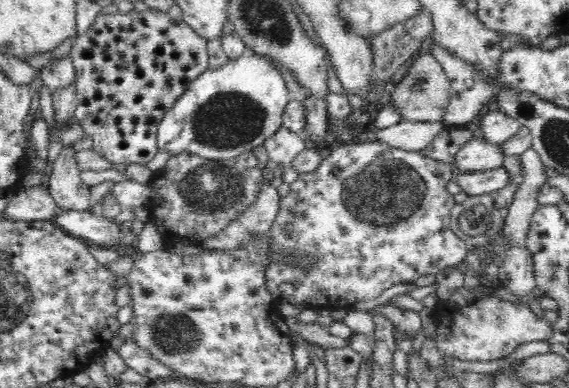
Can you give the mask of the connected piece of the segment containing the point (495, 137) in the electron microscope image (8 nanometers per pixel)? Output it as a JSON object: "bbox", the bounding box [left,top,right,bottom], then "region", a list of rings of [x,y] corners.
{"bbox":[477,109,521,146],"region":[[[501,109],[482,115],[477,124],[484,132],[486,141],[498,146],[517,135],[521,127],[516,119],[504,114]]]}

